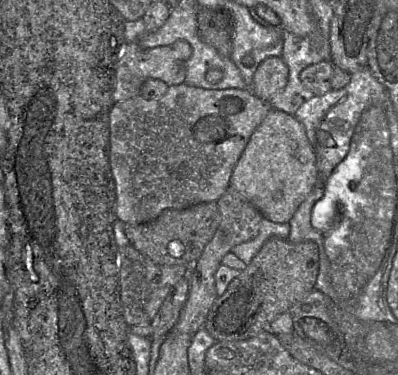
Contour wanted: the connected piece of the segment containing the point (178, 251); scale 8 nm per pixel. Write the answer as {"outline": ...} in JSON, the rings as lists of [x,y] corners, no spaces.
{"outline":[[[207,202],[180,210],[164,210],[156,219],[147,223],[125,224],[125,234],[130,244],[155,264],[188,267],[200,258],[220,221],[221,214],[217,202]]]}

